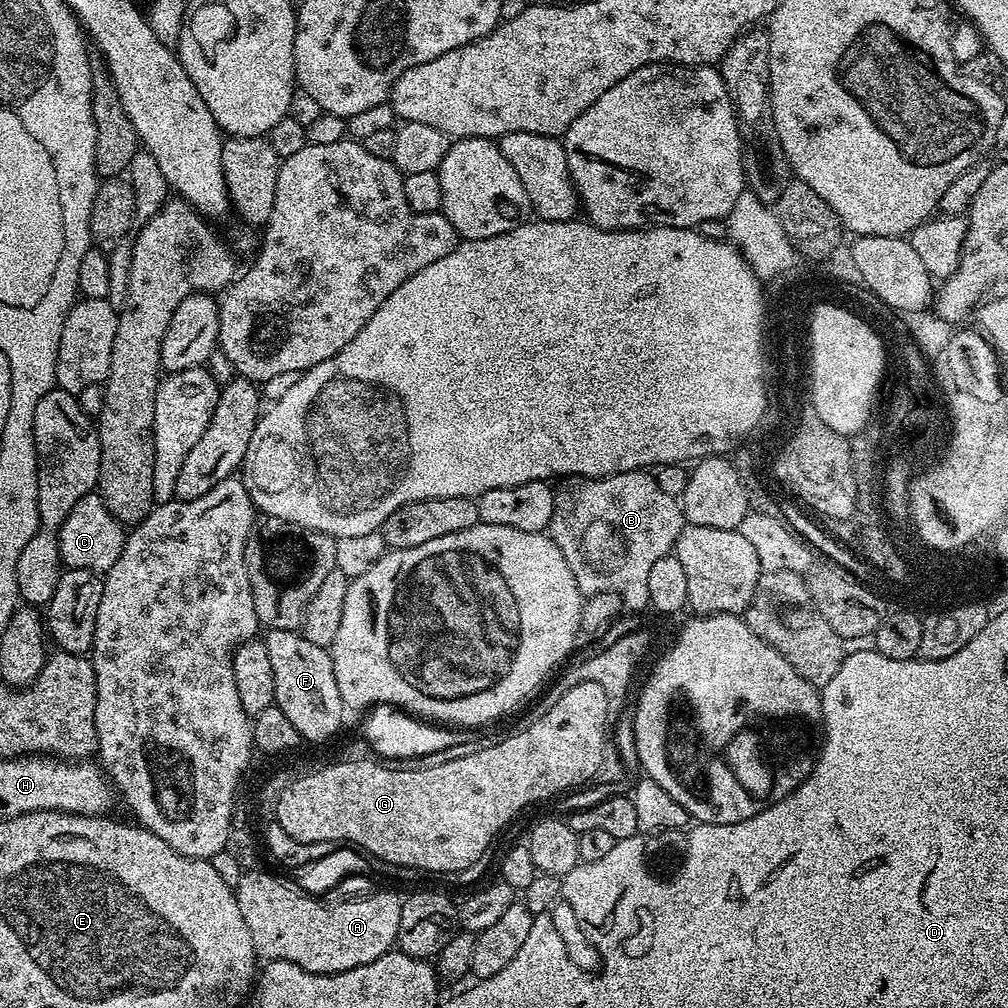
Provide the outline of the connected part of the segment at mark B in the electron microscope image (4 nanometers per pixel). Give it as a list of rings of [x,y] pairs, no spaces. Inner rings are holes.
[[[648,470],[599,478],[570,476],[561,479],[554,491],[554,514],[550,518],[547,531],[558,550],[562,550],[562,558],[566,558],[570,574],[574,574],[574,582],[578,582],[581,597],[613,592],[618,594],[618,598],[622,598],[625,609],[647,609],[649,602],[646,577],[650,575],[650,569],[654,567],[654,562],[658,562],[658,558],[669,555],[675,549],[678,534],[686,523],[681,501],[666,494],[666,490],[658,486],[655,475]]]

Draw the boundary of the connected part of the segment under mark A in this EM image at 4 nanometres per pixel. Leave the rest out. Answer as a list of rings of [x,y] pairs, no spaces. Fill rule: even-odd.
[[[248,870],[243,873],[244,877],[240,881],[235,881],[234,891],[238,910],[242,910],[242,918],[246,922],[246,927],[250,929],[250,938],[254,938],[257,957],[265,961],[285,960],[294,962],[302,966],[302,970],[307,972],[317,972],[318,974],[334,974],[342,970],[354,970],[354,966],[366,966],[366,962],[374,962],[374,958],[382,958],[382,954],[393,951],[396,939],[398,938],[398,922],[402,922],[402,900],[392,892],[376,892],[373,896],[368,896],[365,900],[344,900],[341,904],[323,904],[324,900],[315,895],[307,893],[302,886],[296,884],[292,878],[283,880],[280,876],[275,876],[272,872],[260,872],[261,870]]]

